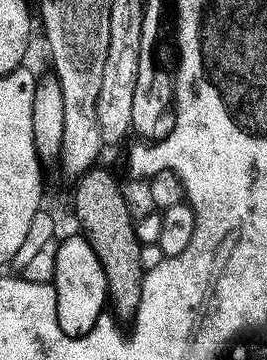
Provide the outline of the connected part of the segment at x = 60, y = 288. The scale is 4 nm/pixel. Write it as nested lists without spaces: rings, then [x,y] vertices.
[[[74,233],[59,247],[55,255],[54,314],[57,316],[61,329],[71,339],[88,335],[104,318],[109,307],[107,279],[105,269],[93,253],[93,245],[84,239],[82,234]]]

